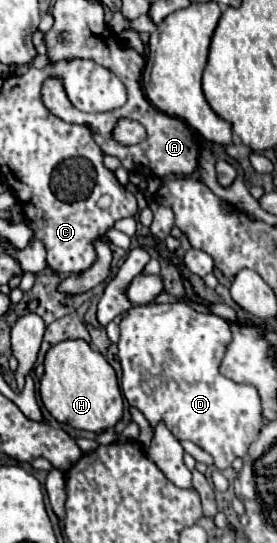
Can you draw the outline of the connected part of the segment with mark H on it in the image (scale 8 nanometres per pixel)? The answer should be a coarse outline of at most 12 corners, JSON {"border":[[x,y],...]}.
{"border":[[84,340],[48,350],[40,398],[60,424],[114,428],[112,366]]}

